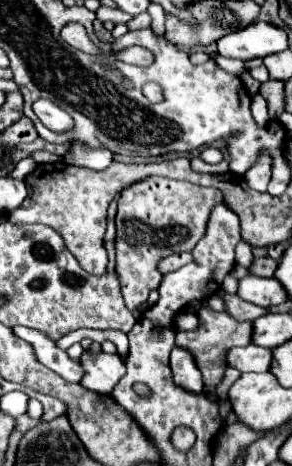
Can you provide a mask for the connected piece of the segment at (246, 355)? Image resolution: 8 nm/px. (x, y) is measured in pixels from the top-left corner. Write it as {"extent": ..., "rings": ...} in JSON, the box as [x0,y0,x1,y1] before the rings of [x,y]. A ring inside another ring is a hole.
{"extent":[227,344,273,372],"rings":[[[249,344],[245,348],[231,348],[231,352],[227,352],[227,364],[241,372],[267,372],[271,368],[271,360],[273,352],[257,344]]]}

